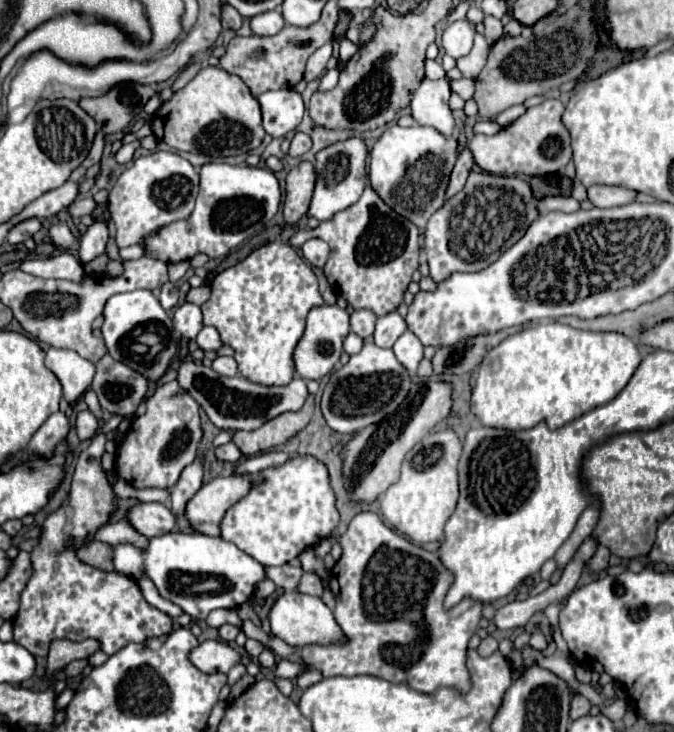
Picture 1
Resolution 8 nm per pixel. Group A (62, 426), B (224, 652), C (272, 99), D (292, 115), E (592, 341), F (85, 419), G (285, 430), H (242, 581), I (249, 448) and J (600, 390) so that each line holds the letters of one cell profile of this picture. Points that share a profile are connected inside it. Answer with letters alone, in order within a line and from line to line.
A
B
C D
E J
F
G I
H

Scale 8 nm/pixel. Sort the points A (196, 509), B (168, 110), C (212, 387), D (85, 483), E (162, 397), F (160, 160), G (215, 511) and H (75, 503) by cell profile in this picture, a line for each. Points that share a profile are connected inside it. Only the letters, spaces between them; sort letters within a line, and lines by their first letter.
A G
B
C
D H
E
F

